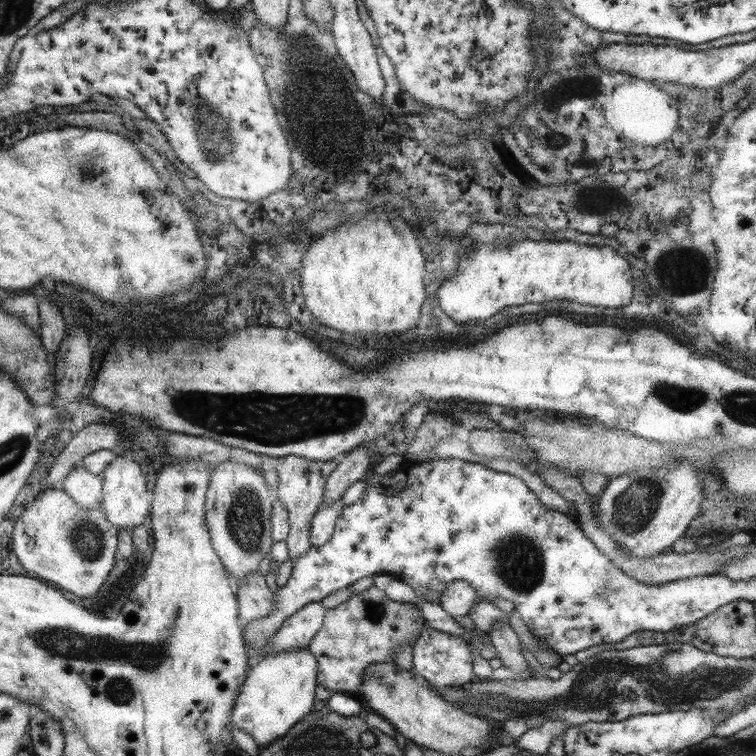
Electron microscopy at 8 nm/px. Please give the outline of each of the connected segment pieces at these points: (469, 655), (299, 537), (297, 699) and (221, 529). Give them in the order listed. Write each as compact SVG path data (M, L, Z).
M426 628L413 646L413 671L430 686L462 686L473 680L474 650L458 636Z
M288 455L286 458L278 458L276 472L278 473L278 491L276 497L282 507L289 512L290 532L286 538L288 558L296 562L298 558L304 557L312 549L310 545L310 524L314 514L320 510L321 503L325 497L326 482L322 478L320 466L312 460L298 458L298 455Z
M308 647L262 656L248 670L249 675L235 700L231 714L234 726L251 734L260 749L284 736L312 710L316 690L316 666L319 666L317 658Z
M226 461L214 467L214 474L206 494L205 518L208 534L212 541L212 548L226 572L234 575L236 581L241 583L252 572L260 570L260 563L266 555L271 554L273 538L270 538L270 514L272 514L272 498L266 486L262 473L254 467L249 467L238 461Z

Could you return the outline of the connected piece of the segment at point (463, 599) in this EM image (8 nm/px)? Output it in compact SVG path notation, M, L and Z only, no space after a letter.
M450 581L444 591L441 592L443 609L454 619L466 622L467 612L472 608L477 597L477 590L466 581Z

